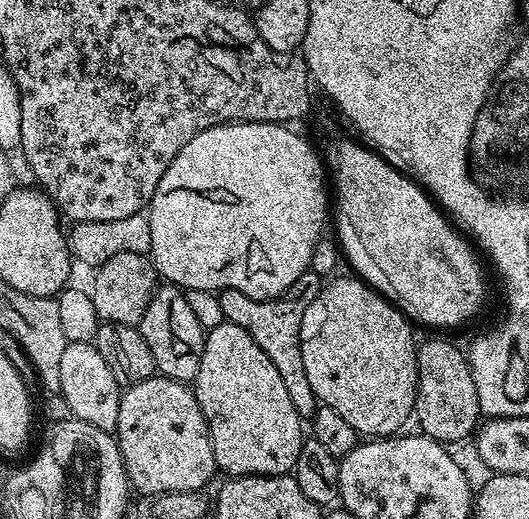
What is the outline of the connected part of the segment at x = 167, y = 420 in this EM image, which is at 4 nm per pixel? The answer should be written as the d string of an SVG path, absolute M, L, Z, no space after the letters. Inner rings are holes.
M153 376L127 387L121 393L118 424L114 431L120 443L120 455L128 473L128 481L144 494L155 496L170 492L204 490L212 477L217 477L214 448L208 435L208 425L195 393L185 383L172 378Z

